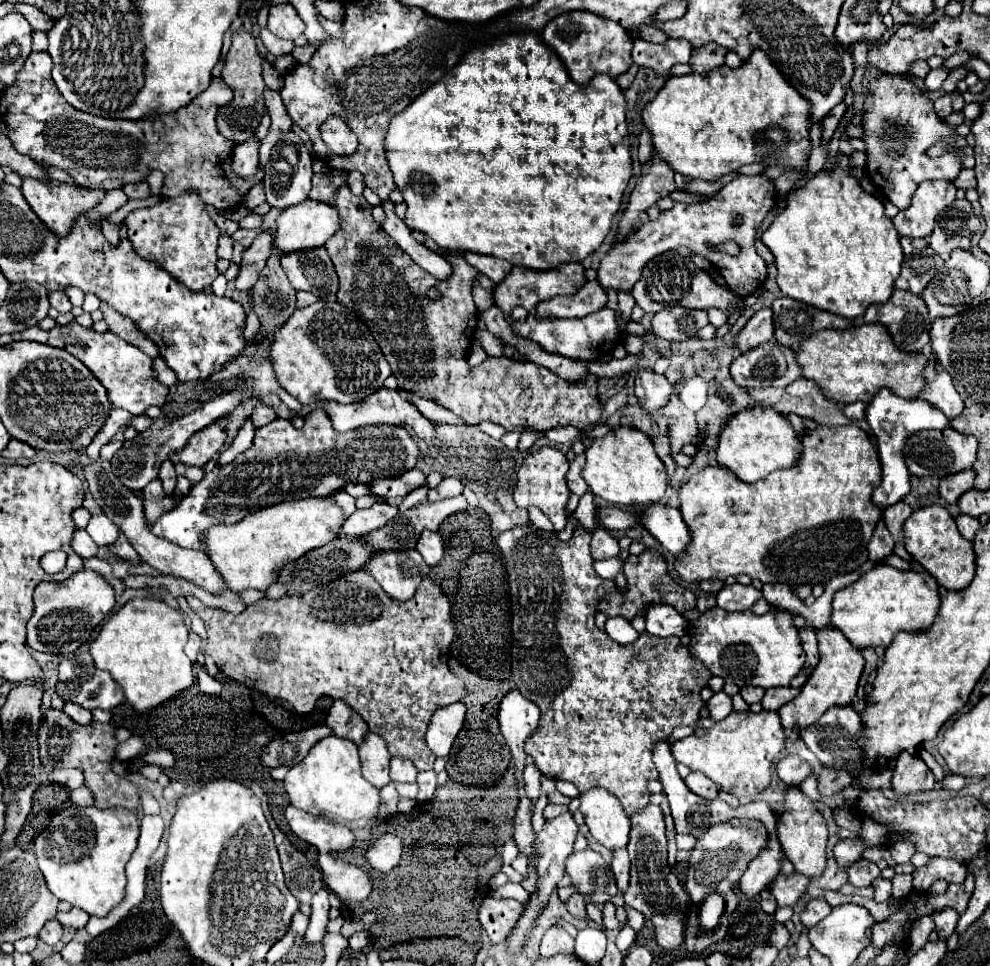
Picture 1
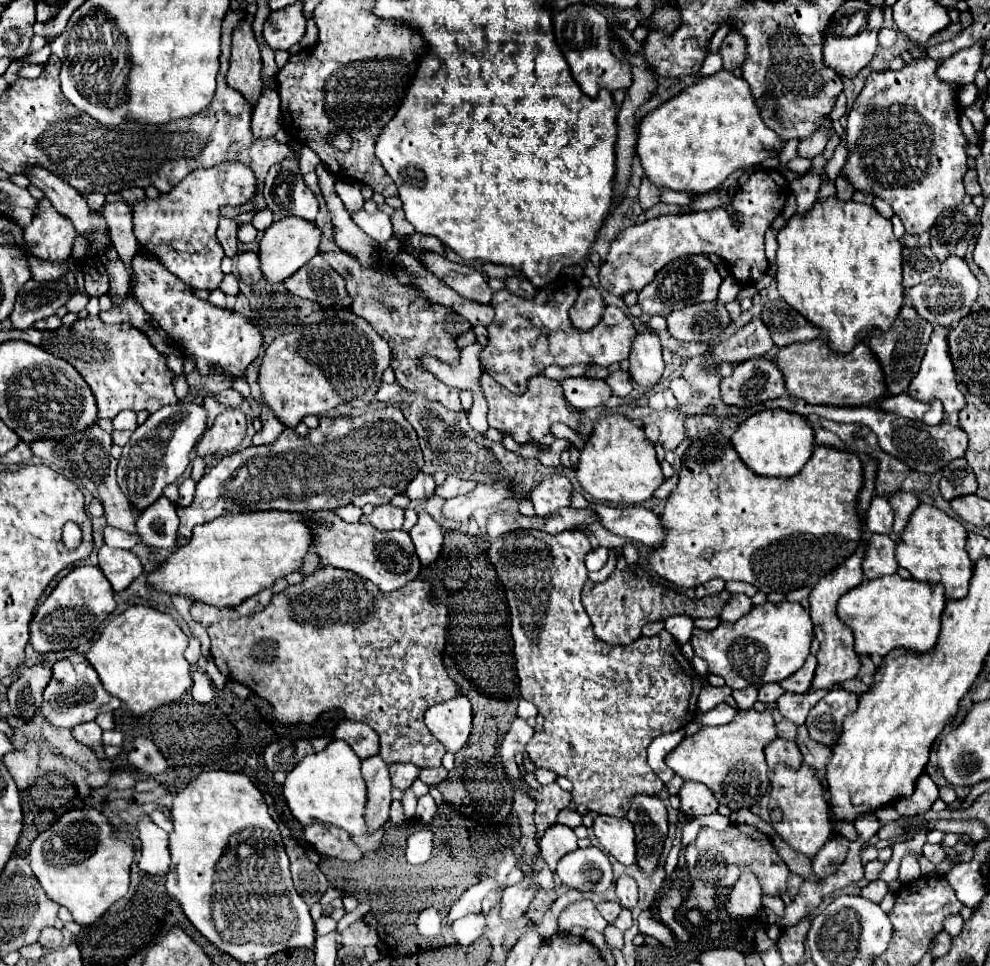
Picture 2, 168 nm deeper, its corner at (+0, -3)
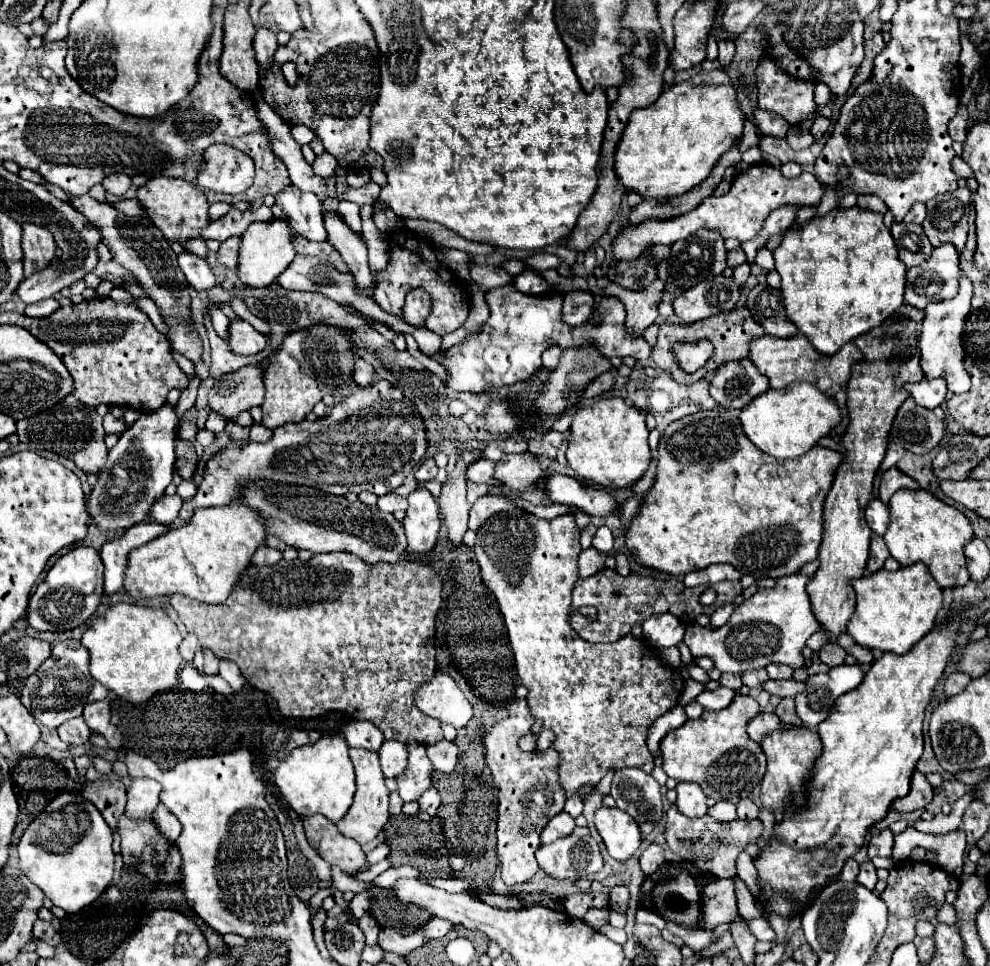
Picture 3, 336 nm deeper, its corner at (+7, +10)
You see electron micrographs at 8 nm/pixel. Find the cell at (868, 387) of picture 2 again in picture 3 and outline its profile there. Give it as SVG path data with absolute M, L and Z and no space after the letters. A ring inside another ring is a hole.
M765 334L765 336L753 338L749 358L769 378L771 388L775 388L775 390L787 388L793 382L809 382L815 388L819 388L821 392L831 392L837 386L841 386L841 388L847 386L847 382L851 378L851 368L855 362L863 360L863 352L853 342L847 342L837 354L825 356L825 354L817 352L813 348L813 344L809 342L809 338L803 334L797 334L791 338L775 338L775 336Z

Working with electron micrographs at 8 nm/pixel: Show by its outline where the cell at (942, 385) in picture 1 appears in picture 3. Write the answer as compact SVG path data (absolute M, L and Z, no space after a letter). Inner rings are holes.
M961 276L961 288L959 294L953 300L947 302L937 302L937 304L929 304L925 308L925 322L921 328L921 336L919 338L919 350L921 350L921 370L925 374L927 380L933 378L943 378L947 382L947 390L951 394L963 394L969 390L971 380L969 374L963 368L963 322L967 318L967 314L971 312L971 296L973 296L973 288L971 282ZM923 342L923 344L921 344Z

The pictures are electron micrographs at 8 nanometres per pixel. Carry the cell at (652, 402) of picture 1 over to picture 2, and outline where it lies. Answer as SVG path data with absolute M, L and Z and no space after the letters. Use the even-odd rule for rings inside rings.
M638 331L630 347L630 377L638 385L654 385L664 371L662 347L652 331Z

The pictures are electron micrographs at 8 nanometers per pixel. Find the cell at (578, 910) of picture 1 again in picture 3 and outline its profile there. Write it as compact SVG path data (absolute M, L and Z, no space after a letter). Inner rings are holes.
M589 908L587 914L585 914L585 922L589 926L593 926L595 930L599 930L605 922L607 922L607 916L609 916L609 910L601 910L601 908Z

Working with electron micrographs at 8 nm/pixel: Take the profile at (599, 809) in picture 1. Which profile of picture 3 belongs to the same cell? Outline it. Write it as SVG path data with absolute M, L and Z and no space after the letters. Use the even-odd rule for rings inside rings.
M601 806L595 812L595 828L605 842L609 856L615 860L627 860L629 852L635 852L643 840L635 820L619 808Z

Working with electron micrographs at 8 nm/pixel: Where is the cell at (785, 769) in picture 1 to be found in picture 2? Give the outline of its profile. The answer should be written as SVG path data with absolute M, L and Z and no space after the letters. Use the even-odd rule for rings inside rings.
M780 737L770 741L764 747L764 753L766 753L766 763L768 763L770 769L774 769L776 763L786 763L790 767L798 767L804 761L796 741L786 741L786 739L780 739Z

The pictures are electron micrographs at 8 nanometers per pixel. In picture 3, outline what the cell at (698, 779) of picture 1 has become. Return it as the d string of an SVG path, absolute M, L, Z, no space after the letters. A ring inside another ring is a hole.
M679 782L677 784L677 800L675 806L679 812L691 818L701 818L707 814L707 804L705 804L705 794L699 784L695 782Z

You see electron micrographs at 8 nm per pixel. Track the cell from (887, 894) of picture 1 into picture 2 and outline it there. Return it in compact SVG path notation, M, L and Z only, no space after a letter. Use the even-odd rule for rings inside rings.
M880 879L874 881L874 883L870 883L870 885L866 885L864 889L860 889L860 895L862 895L864 899L874 901L874 903L880 903L886 893L888 893L888 885L886 885L884 881L880 881Z

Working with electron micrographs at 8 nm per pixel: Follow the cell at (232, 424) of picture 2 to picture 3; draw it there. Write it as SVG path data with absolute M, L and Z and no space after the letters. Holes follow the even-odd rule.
M247 366L219 380L209 392L211 412L233 420L237 414L263 404L263 378L261 366Z

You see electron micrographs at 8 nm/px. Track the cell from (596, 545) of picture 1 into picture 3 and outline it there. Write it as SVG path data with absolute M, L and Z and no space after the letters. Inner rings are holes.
M587 548L587 550L581 550L581 556L579 556L579 576L585 578L585 576L593 576L597 570L605 568L605 560L607 560L607 552L601 552L597 548Z

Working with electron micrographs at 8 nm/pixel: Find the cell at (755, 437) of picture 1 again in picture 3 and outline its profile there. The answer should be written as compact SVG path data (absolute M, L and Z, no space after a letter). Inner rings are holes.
M795 384L787 390L767 390L765 394L757 396L747 404L741 414L739 422L743 426L745 436L765 454L787 460L787 458L799 458L809 448L817 444L819 438L827 436L829 430L841 420L841 412L833 398L825 396L821 390L815 390L815 386Z

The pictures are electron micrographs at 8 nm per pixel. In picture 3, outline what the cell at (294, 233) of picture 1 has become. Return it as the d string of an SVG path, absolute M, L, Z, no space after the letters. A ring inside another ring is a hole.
M273 218L269 222L255 222L241 236L237 276L247 286L253 286L253 288L267 286L293 262L295 256L297 256L297 252L293 246L293 234L291 234L289 222L285 218Z

